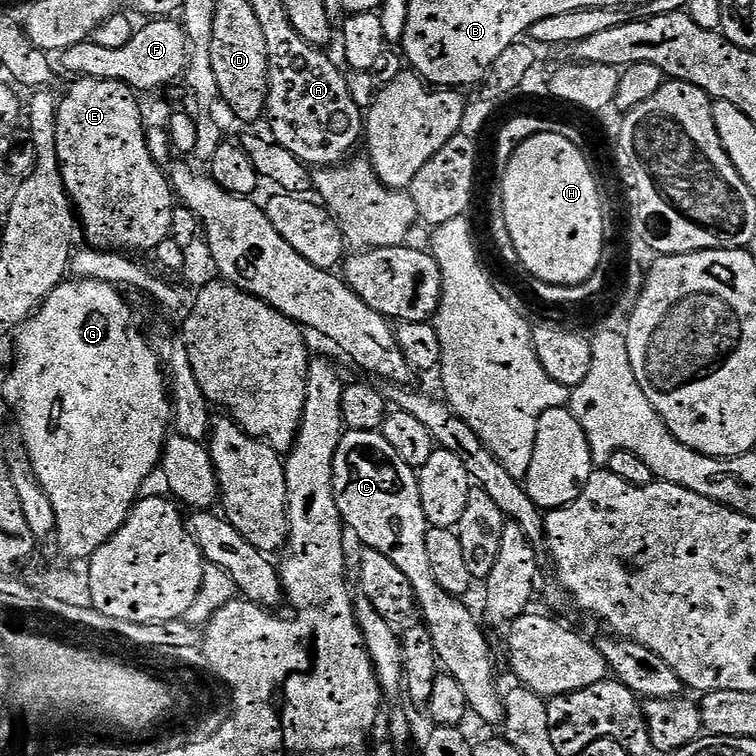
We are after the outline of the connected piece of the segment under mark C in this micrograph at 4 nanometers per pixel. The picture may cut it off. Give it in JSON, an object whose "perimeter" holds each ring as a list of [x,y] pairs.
{"perimeter":[[[345,431],[338,442],[332,463],[332,489],[340,519],[361,540],[364,548],[373,548],[390,558],[410,582],[416,596],[419,615],[434,642],[439,667],[462,686],[471,715],[484,724],[504,723],[502,692],[496,689],[492,660],[488,657],[488,640],[476,621],[476,616],[458,596],[444,592],[434,578],[434,569],[426,555],[428,519],[422,510],[420,481],[417,469],[411,468],[386,442],[383,431]]]}

